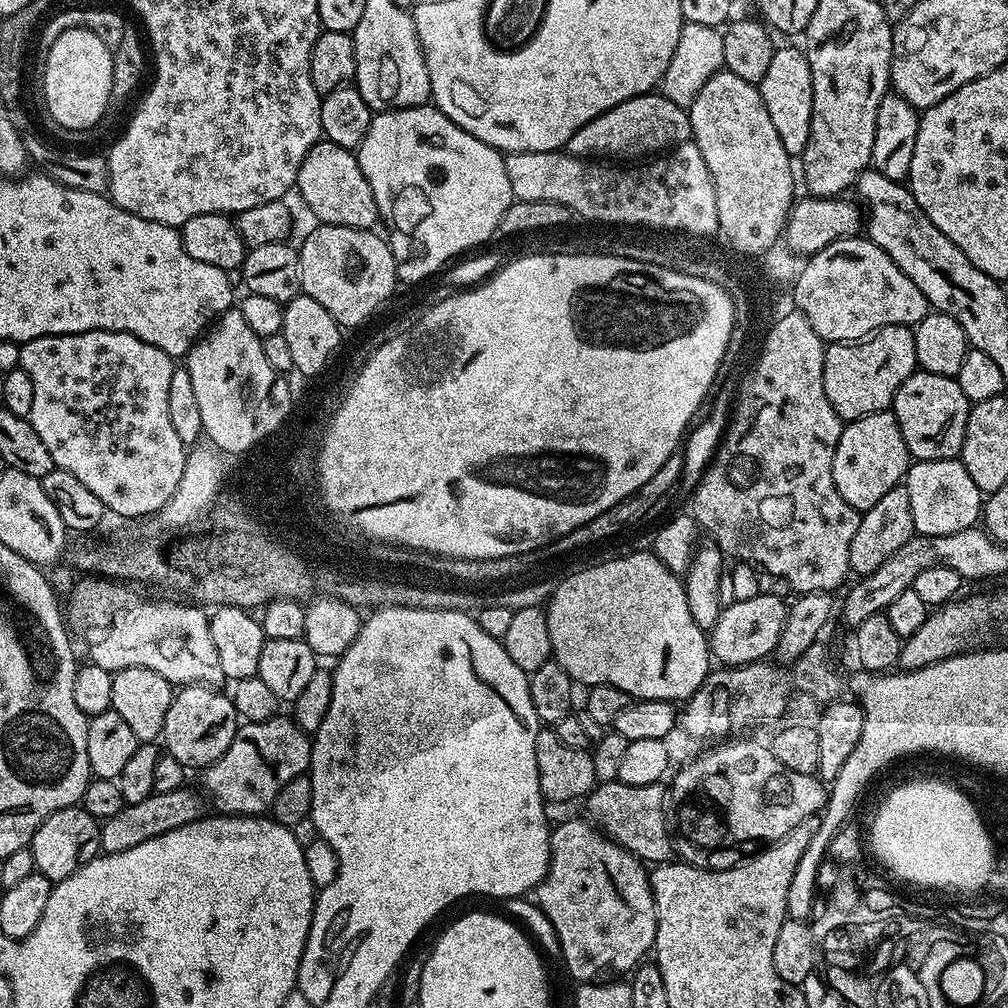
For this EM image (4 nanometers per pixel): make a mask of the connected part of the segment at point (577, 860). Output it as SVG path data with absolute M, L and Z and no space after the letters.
M564 820L557 828L555 825L551 829L552 857L548 873L534 889L534 903L543 910L546 918L550 918L550 926L554 926L558 934L567 975L572 975L580 984L598 984L615 981L616 972L631 973L647 957L644 955L653 951L656 943L656 899L649 869L597 825L584 820Z

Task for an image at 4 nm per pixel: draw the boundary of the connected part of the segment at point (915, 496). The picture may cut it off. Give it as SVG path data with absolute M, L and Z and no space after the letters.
M959 458L955 460L918 460L909 467L906 487L910 494L910 514L914 514L916 532L922 536L958 534L973 527L982 516L982 493L974 486L974 478L966 470Z

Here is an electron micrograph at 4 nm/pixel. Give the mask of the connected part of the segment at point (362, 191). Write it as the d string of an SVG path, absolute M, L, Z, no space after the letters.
M322 138L308 151L306 158L302 158L295 191L300 192L305 206L317 216L320 224L372 230L380 220L380 211L374 202L370 182L362 174L355 155L329 140Z

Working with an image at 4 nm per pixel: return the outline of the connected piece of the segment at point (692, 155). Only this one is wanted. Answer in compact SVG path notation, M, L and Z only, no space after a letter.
M691 142L686 144L678 144L667 154L657 155L655 158L649 159L647 162L640 162L637 168L611 168L611 163L597 162L592 158L583 156L569 156L563 151L555 152L513 152L504 156L504 165L506 166L506 174L510 178L510 190L516 200L529 200L530 202L554 202L566 206L577 217L583 218L588 222L598 224L635 224L637 226L645 226L655 228L657 230L679 231L689 235L700 236L703 238L717 235L720 232L720 223L718 222L718 202L714 194L714 182L710 178L710 170L706 170L706 158L702 158L702 150L698 150L698 146Z

